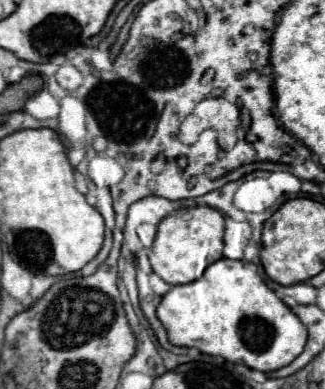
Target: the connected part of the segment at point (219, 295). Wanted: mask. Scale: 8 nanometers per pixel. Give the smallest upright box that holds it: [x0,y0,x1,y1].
[156,259,308,371]

